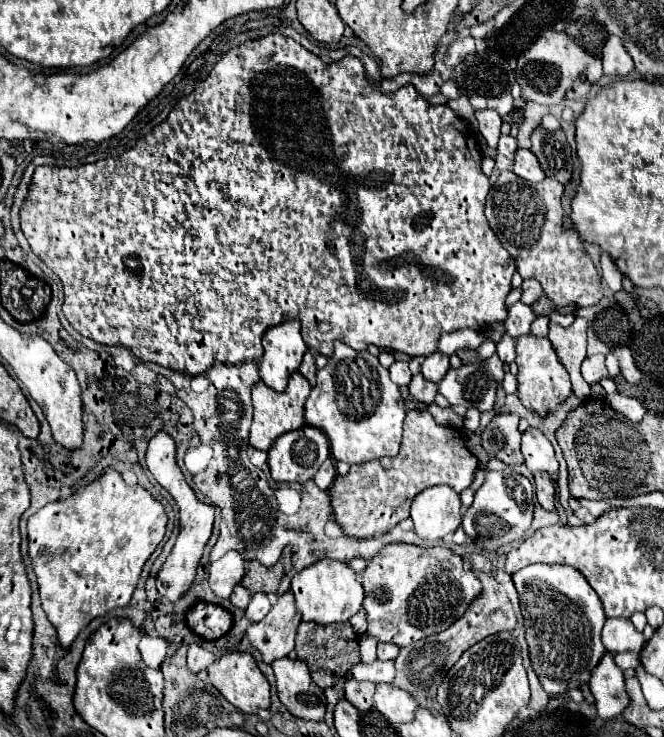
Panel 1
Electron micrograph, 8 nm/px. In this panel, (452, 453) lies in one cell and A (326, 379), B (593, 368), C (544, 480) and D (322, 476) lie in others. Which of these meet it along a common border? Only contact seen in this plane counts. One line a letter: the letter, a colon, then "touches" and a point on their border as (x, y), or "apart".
A: touches (387, 456)
B: apart
C: apart
D: touches (333, 482)

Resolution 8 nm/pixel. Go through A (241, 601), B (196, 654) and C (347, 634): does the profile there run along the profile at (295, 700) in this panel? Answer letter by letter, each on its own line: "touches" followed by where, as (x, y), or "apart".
A: apart
B: apart
C: touches (310, 673)

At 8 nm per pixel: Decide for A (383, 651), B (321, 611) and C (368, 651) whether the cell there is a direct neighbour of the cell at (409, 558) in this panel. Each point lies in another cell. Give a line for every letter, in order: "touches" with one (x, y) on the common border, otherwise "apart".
A: touches (390, 642)
B: touches (363, 590)
C: touches (372, 637)

